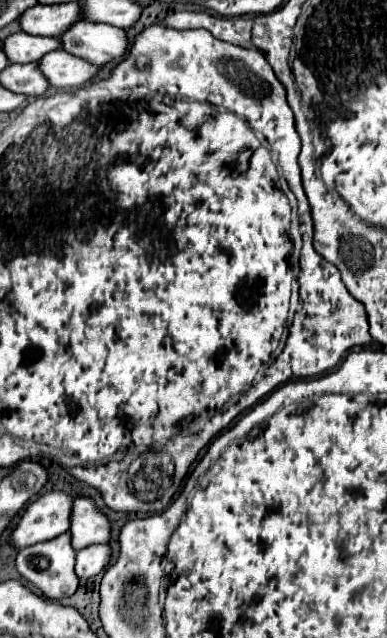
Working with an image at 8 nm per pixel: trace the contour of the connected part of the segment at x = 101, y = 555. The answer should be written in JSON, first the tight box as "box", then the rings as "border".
{"box":[75,545,111,579],"border":[[[91,545],[77,551],[75,573],[79,575],[79,579],[95,577],[109,563],[109,555],[111,555],[109,545]]]}

